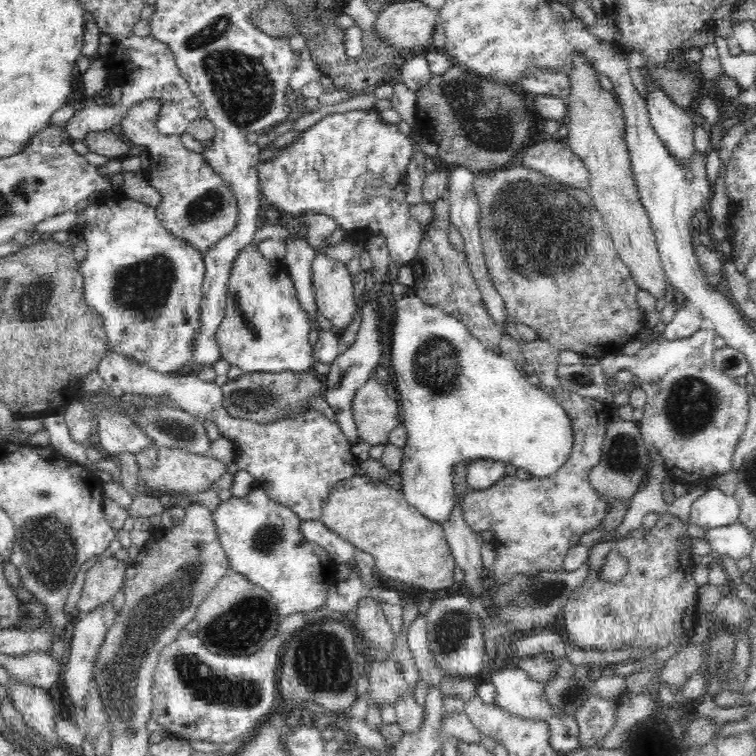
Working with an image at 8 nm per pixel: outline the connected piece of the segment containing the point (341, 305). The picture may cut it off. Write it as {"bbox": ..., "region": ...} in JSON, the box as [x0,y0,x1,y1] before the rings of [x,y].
{"bbox":[312,252,360,329],"region":[[[318,252],[312,262],[312,286],[316,308],[332,323],[332,329],[348,328],[360,309],[354,296],[353,281],[347,263]]]}

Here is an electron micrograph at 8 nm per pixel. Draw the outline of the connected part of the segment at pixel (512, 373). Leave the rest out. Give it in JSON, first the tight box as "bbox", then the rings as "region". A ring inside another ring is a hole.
{"bbox":[387,289,573,524],"region":[[[414,289],[396,302],[391,325],[392,333],[387,331],[390,366],[402,404],[402,424],[408,436],[398,472],[402,479],[401,491],[414,509],[439,524],[450,518],[456,491],[451,474],[458,463],[477,459],[510,463],[520,471],[526,470],[533,480],[546,478],[564,467],[573,454],[573,422],[552,396],[526,382],[514,360],[504,358],[500,352],[494,354],[486,350],[471,336],[465,324],[438,307],[424,304]]]}

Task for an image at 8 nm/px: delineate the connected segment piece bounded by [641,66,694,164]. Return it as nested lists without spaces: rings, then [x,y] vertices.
[[[642,66],[641,74],[646,86],[645,103],[649,110],[649,119],[654,132],[664,141],[668,151],[687,164],[693,155],[693,127],[690,111],[682,108],[670,99],[660,85],[650,76],[651,66]]]

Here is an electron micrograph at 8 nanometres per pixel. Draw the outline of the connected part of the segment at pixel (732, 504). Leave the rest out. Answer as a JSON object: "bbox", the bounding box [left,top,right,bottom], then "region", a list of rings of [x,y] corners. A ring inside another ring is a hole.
{"bbox":[690,485,739,530],"region":[[[711,485],[691,507],[690,521],[705,530],[738,524],[739,520],[738,501]]]}

